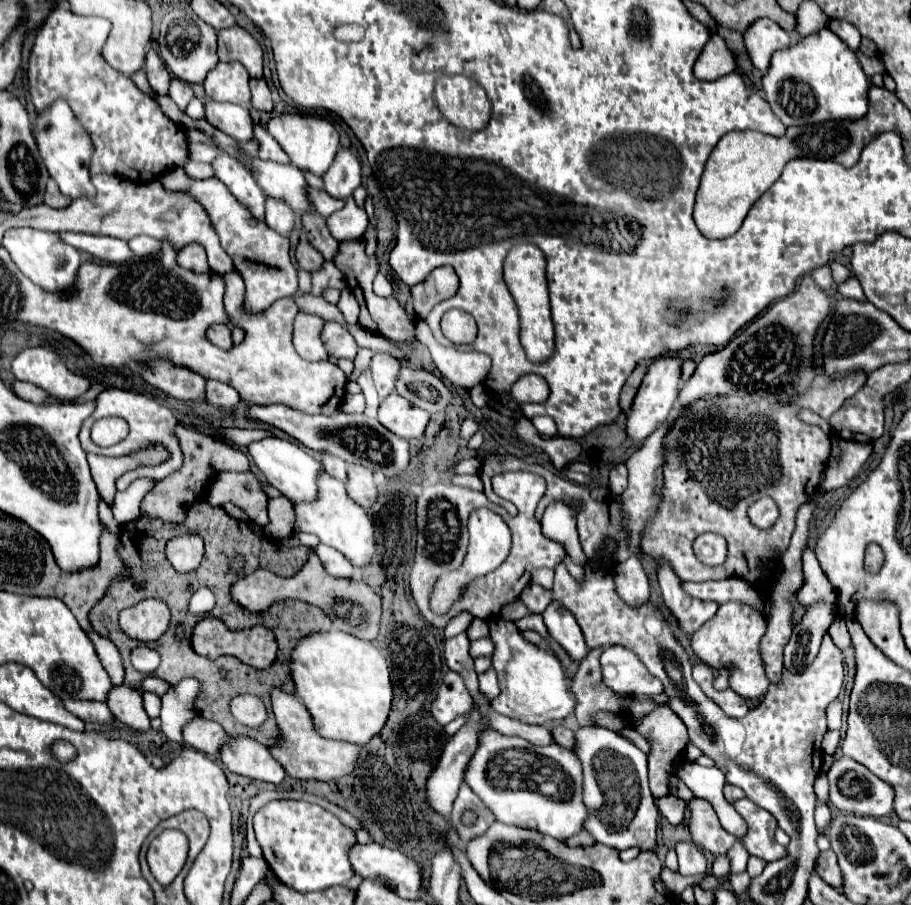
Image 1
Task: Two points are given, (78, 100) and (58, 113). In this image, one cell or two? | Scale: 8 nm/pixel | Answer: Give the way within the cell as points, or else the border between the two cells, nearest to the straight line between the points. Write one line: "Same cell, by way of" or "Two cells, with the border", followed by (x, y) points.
Two cells, with the border (38, 115), (48, 110), (57, 100), (66, 100), (78, 123), (81, 124), (84, 131), (88, 132), (92, 142), (93, 153), (89, 166), (91, 177)

